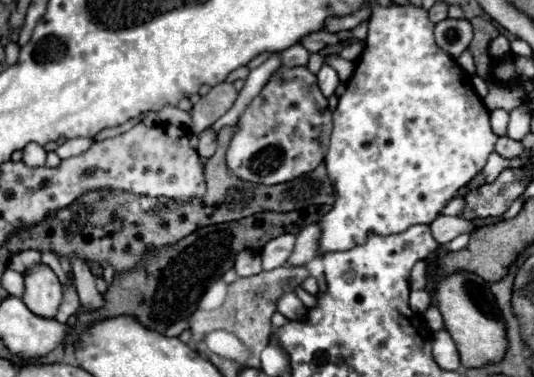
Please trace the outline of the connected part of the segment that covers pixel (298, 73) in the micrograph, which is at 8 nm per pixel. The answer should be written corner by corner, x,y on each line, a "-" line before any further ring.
279,67
271,75
269,83
263,87
261,95
257,95
257,99
253,99
253,103
245,109
237,125
239,131
233,135
231,145
227,149
227,167
239,179
263,185
275,185
313,171
325,159
331,135
331,111
327,107
327,99
317,87
317,77
307,67
293,67
293,69

